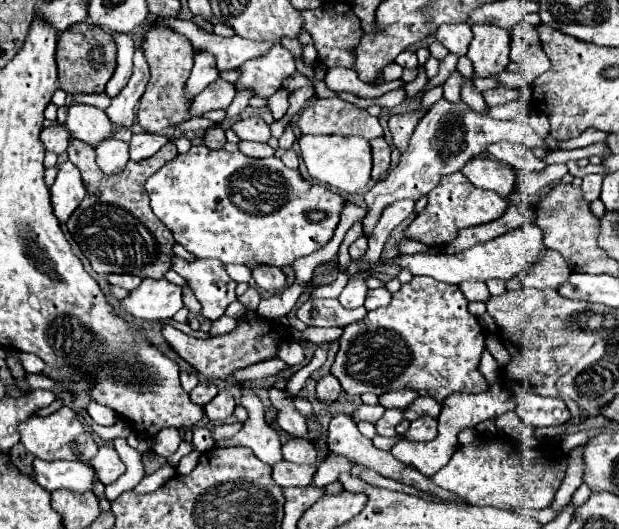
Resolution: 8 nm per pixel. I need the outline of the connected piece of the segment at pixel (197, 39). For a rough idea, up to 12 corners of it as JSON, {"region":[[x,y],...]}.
{"region":[[161,18],[159,24],[183,34],[195,50],[211,52],[217,70],[239,68],[267,52],[239,36],[221,38],[191,20]]}

